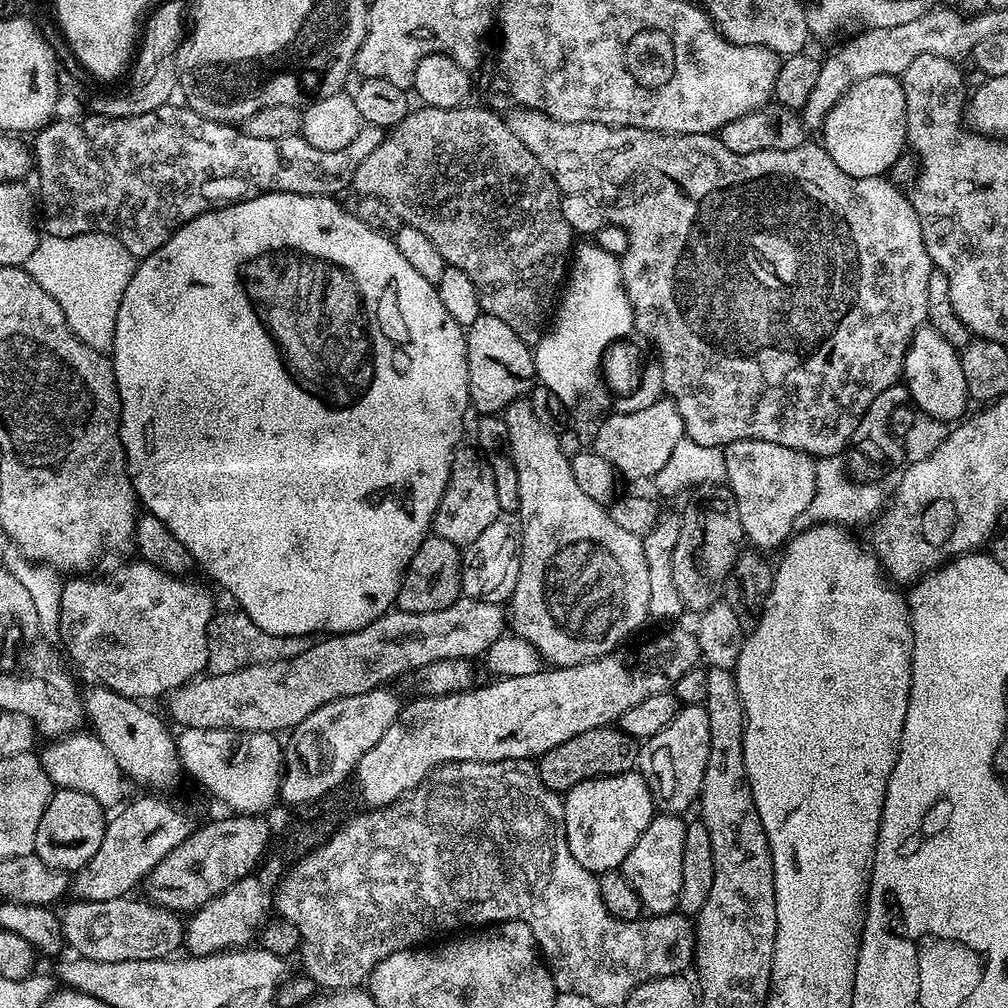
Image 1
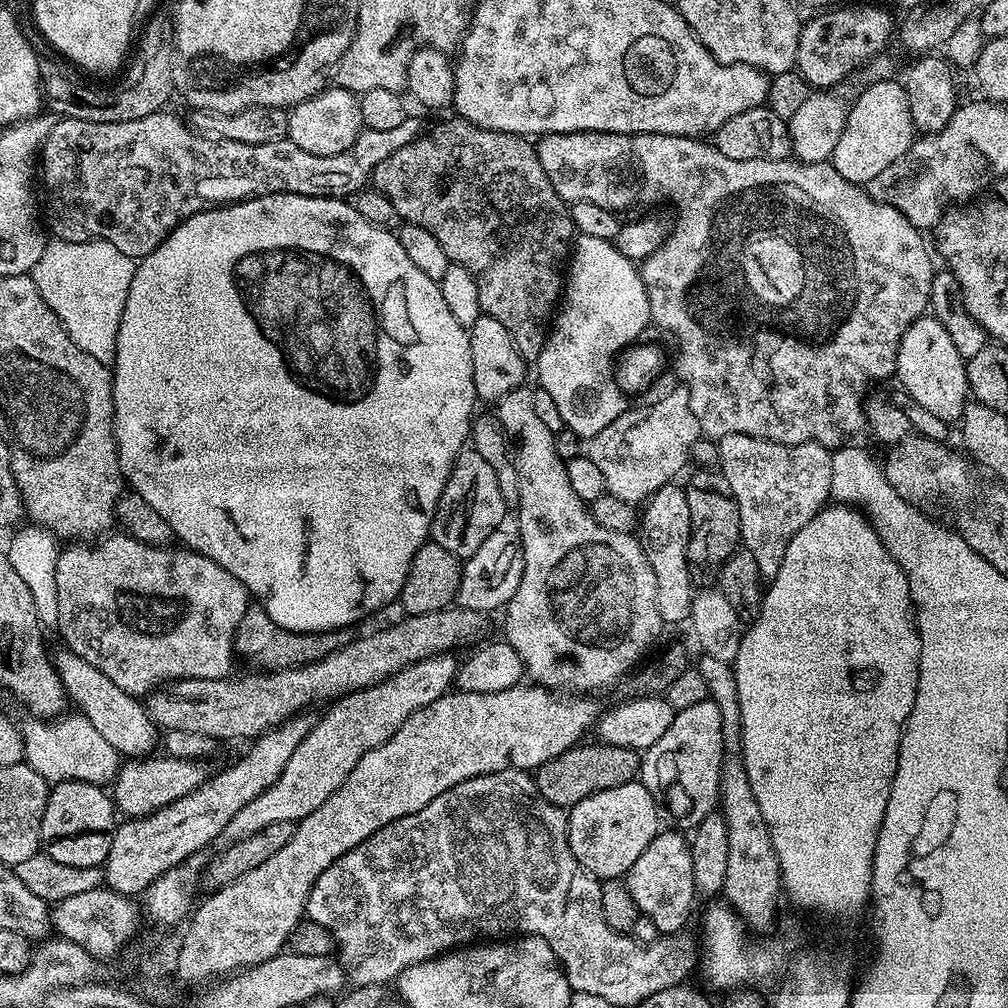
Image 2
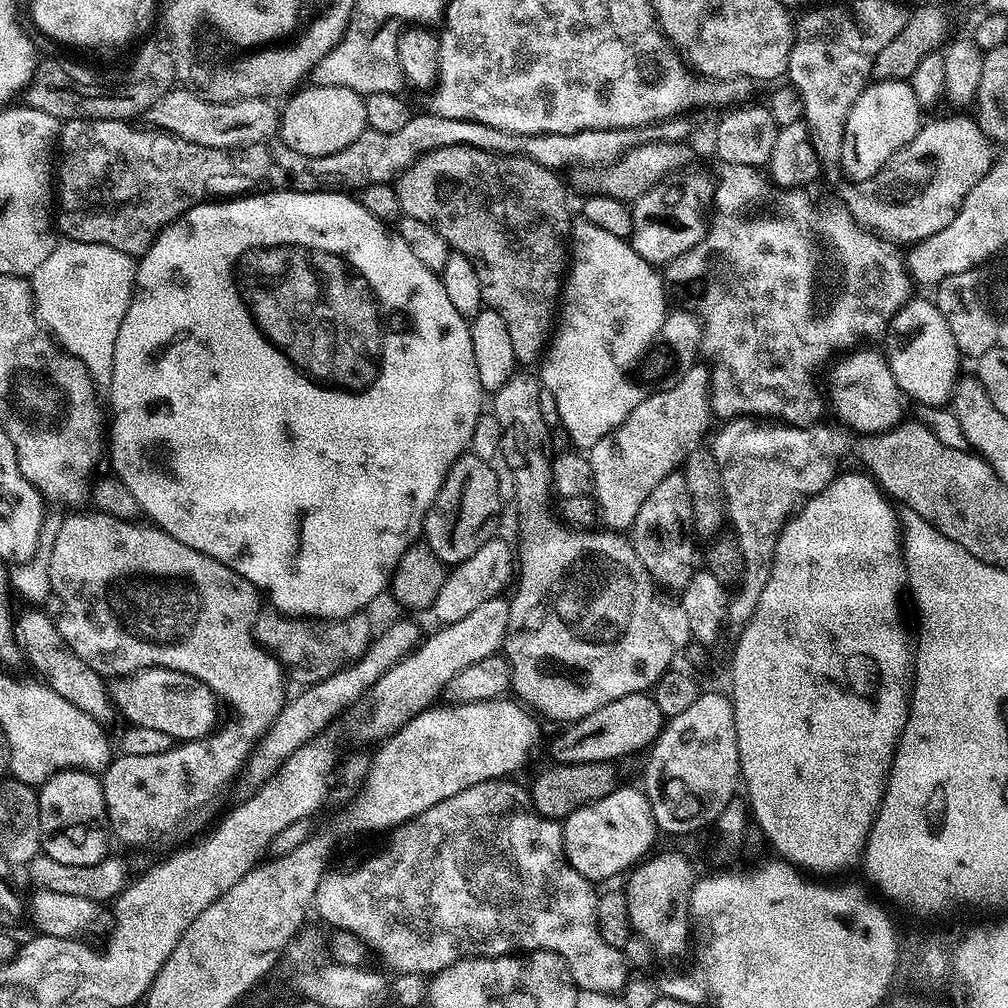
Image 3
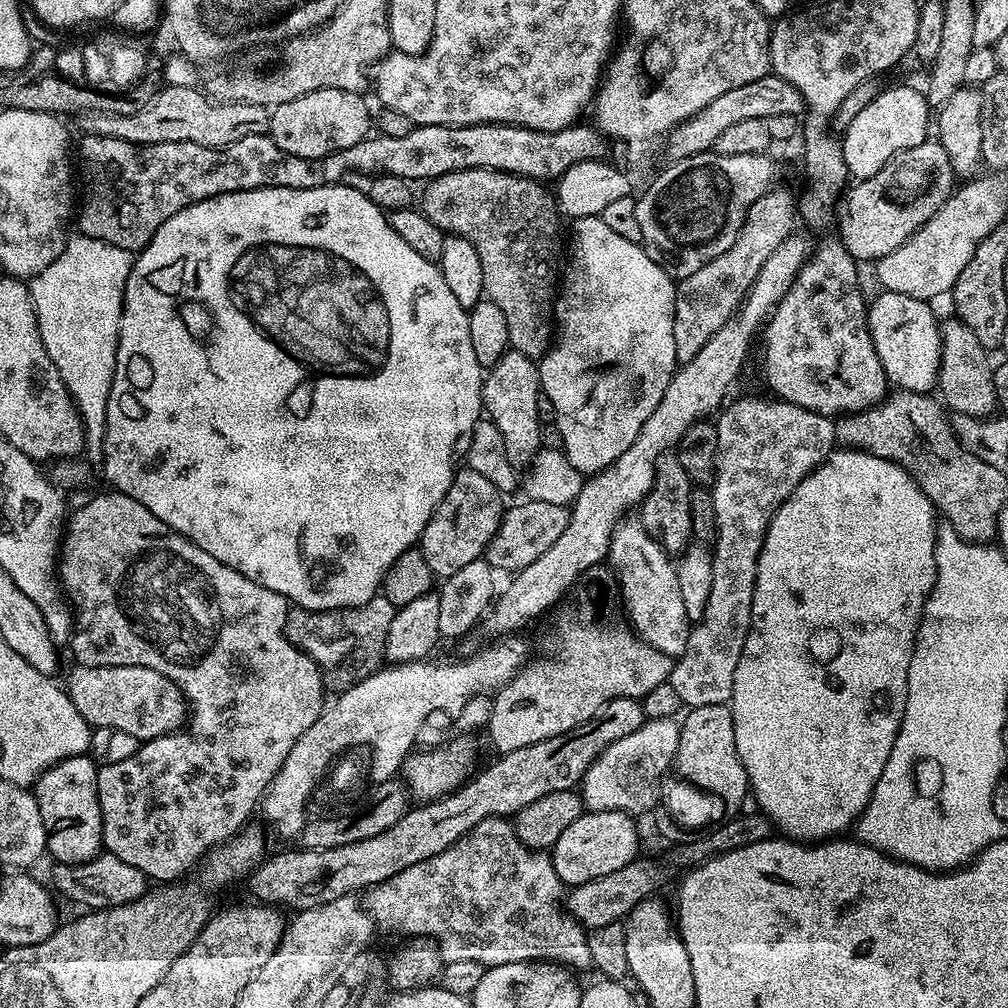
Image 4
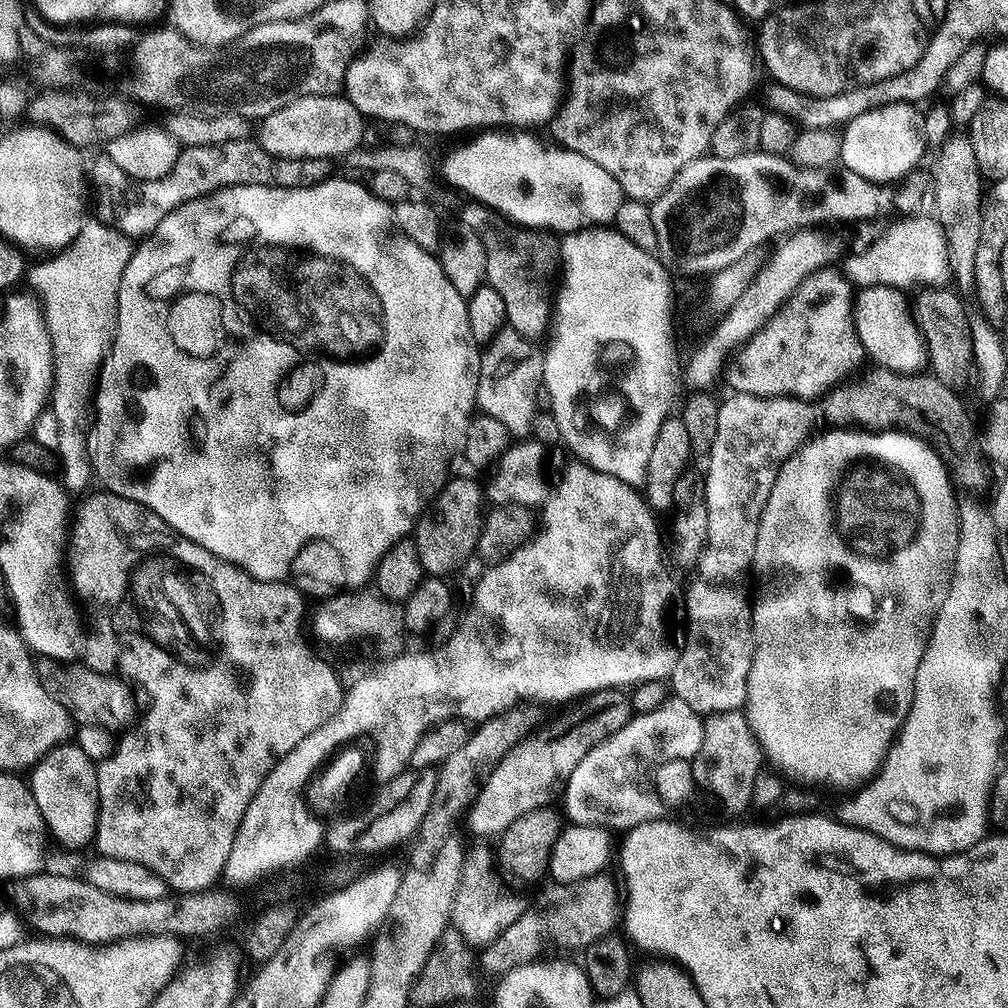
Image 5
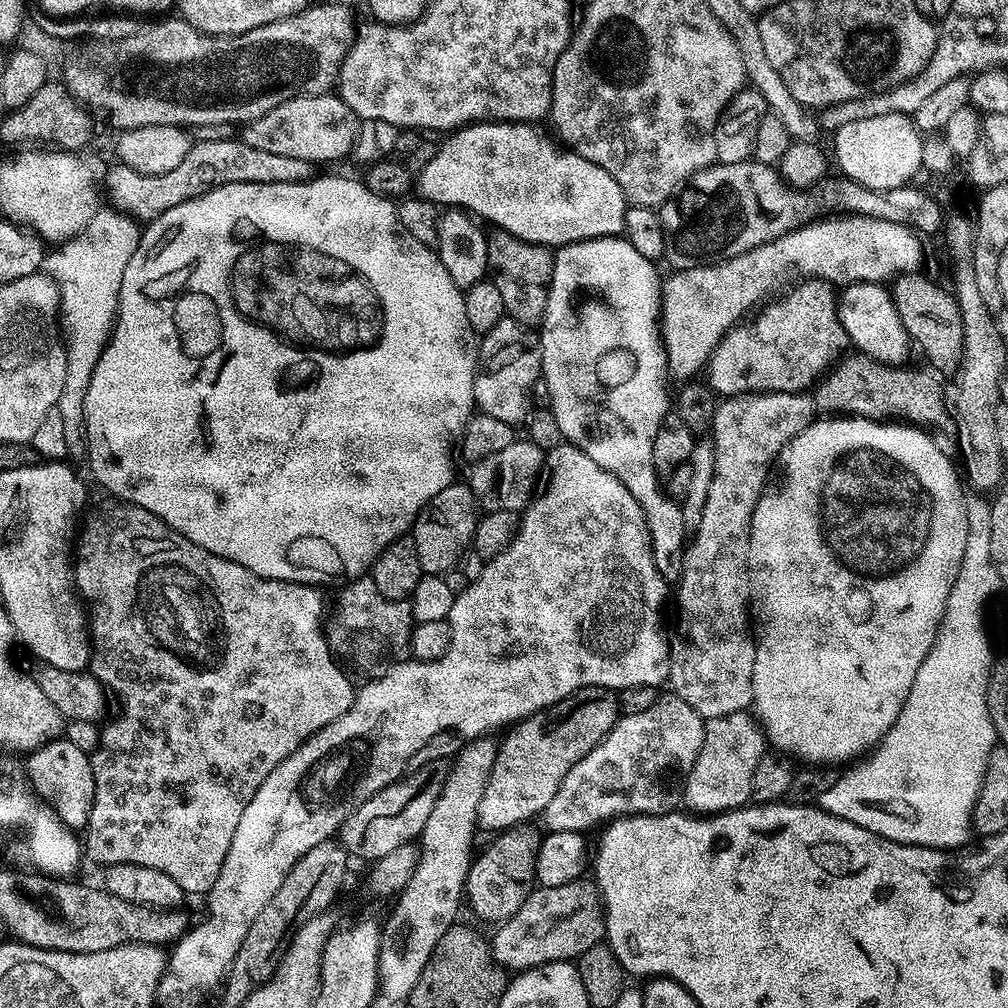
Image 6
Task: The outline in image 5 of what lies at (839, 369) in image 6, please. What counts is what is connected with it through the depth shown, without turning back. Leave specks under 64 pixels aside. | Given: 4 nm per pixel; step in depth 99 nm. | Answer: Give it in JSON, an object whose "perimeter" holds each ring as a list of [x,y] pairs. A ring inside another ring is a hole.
{"perimeter":[[[879,366],[871,370],[873,372],[865,371],[859,378],[837,384],[823,396],[818,404],[823,423],[825,420],[828,423],[825,425],[836,430],[895,430],[919,436],[939,456],[957,489],[965,488],[968,492],[982,491],[988,484],[989,465],[977,440],[977,425],[972,425],[972,420],[960,401],[961,393],[946,386],[931,374],[907,376]]]}

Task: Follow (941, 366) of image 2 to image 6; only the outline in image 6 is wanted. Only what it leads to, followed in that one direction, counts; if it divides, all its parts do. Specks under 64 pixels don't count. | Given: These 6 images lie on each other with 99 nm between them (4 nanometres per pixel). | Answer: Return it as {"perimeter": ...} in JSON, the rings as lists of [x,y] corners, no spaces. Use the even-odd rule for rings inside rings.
{"perimeter":[[[862,282],[847,285],[839,293],[836,309],[851,347],[857,353],[874,358],[883,364],[900,366],[907,361],[904,359],[908,356],[908,347],[910,348],[908,331],[906,326],[902,326],[902,318],[898,318],[898,310],[892,301],[891,291],[883,283]]]}

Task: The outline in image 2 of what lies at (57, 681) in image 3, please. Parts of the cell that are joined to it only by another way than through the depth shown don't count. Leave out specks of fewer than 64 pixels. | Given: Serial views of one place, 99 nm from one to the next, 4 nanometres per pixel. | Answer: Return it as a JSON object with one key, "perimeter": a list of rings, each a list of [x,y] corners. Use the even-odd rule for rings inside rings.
{"perimeter":[[[60,646],[54,652],[54,663],[71,703],[80,707],[77,709],[92,723],[94,730],[98,730],[98,734],[102,734],[102,738],[106,738],[106,742],[110,742],[110,746],[114,746],[121,757],[144,758],[151,753],[148,751],[156,744],[158,726],[149,718],[145,705],[137,697],[114,686],[114,682],[110,682],[102,670],[94,670],[86,658],[78,658],[78,654],[66,646]]]}

